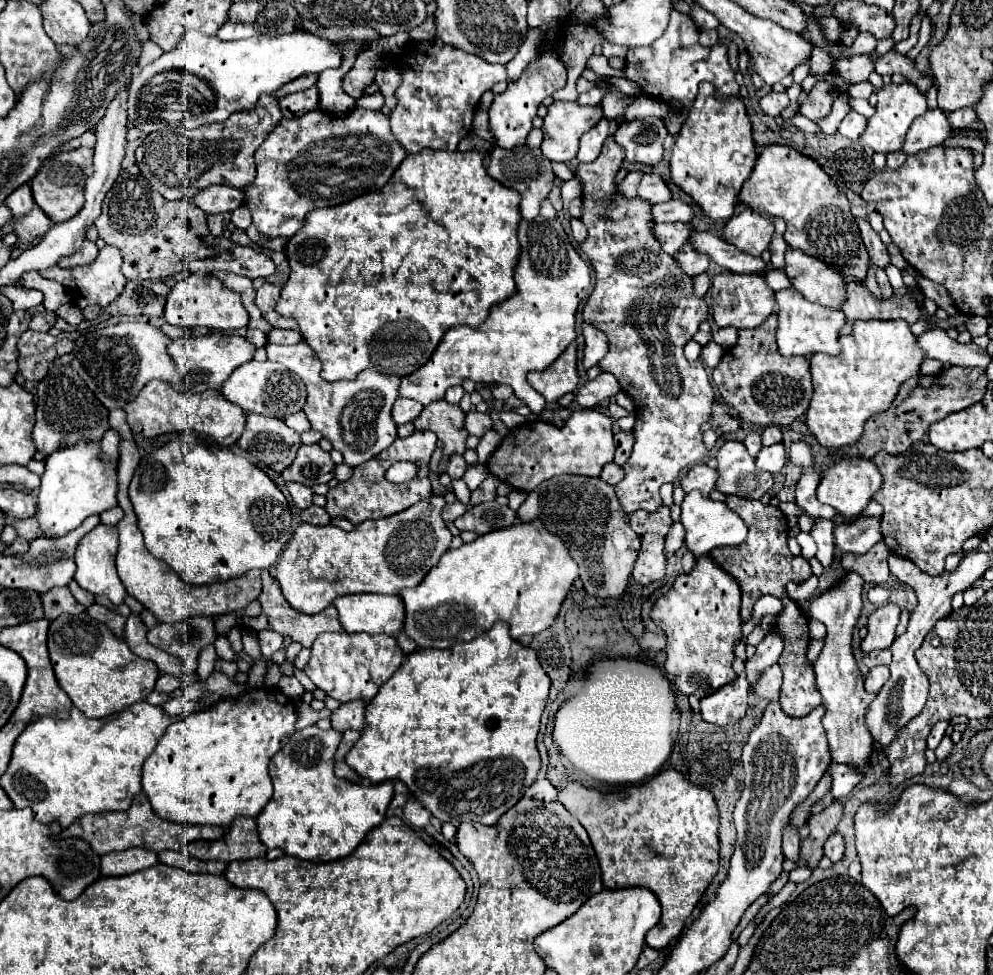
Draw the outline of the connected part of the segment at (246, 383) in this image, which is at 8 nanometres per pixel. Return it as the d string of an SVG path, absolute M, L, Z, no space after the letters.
M247 362L241 364L221 386L221 394L241 406L245 412L257 412L263 416L273 418L285 418L289 414L295 414L303 408L305 402L305 388L297 374L287 370L285 366L279 366L275 362Z

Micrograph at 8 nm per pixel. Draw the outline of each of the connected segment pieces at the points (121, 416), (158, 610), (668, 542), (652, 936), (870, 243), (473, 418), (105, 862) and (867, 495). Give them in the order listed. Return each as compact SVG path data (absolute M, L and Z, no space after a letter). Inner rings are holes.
M117 408L109 411L109 425L121 432L121 437L127 441L133 440L133 434L126 422L126 415L122 408Z
M121 440L121 458L119 458L119 468L117 468L117 476L119 476L119 490L117 490L117 500L119 506L123 508L125 516L123 520L117 524L119 530L119 552L117 552L117 574L119 580L123 582L125 590L129 596L137 598L147 610L151 610L151 614L159 620L159 622L183 622L189 616L219 616L219 614L229 614L235 610L243 610L247 608L253 600L257 600L257 596L261 594L261 578L259 578L259 570L251 570L251 574L245 574L243 578L235 578L231 582L225 584L211 584L211 586L187 586L187 582L183 582L183 578L179 578L179 574L175 570L171 570L163 560L153 558L145 544L143 544L143 536L141 530L137 526L137 516L133 512L133 506L129 502L127 496L127 488L129 482L133 478L133 472L139 464L139 452L135 448L135 442L123 442ZM229 586L235 588L233 596L227 594L225 590L229 590Z
M675 522L675 524L671 526L671 530L667 532L667 536L665 536L665 554L671 556L671 554L675 554L677 550L681 550L683 538L685 538L685 530L683 530L681 522Z
M669 768L669 770L659 772L657 776L653 776L641 786L625 788L623 792L619 792L619 798L613 798L613 800L609 800L603 794L597 794L597 790L587 788L579 782L569 782L559 792L559 802L583 824L583 828L587 828L601 872L603 872L605 888L617 890L617 888L643 886L643 888L649 888L661 902L663 916L661 916L661 922L647 932L645 936L647 944L657 950L673 946L679 940L685 924L689 922L697 902L701 900L713 876L717 874L719 812L717 812L713 794L709 790L693 786L689 780L685 780L681 772Z
M861 218L861 220L857 220L857 222L859 222L861 238L863 238L863 242L865 242L867 250L869 250L869 256L871 256L873 264L879 266L879 268L885 268L885 266L889 264L889 254L887 254L885 244L881 242L879 234L869 226L869 222L867 222L865 218Z
M469 412L465 416L465 430L473 436L483 436L487 430L491 430L491 416L481 412Z
M129 848L101 856L103 876L125 876L157 864L157 854L147 848Z
M843 458L843 460L833 462L827 470L823 470L821 482L817 486L817 500L833 506L847 520L853 520L853 518L859 518L861 512L865 510L865 506L871 502L871 494L875 494L875 490L879 490L881 480L883 478L873 460Z

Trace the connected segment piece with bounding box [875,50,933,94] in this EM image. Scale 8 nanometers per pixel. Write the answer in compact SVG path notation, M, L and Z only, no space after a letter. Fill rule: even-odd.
M891 50L887 52L885 56L879 56L875 58L875 72L885 76L885 74L901 74L905 76L907 80L915 82L915 86L919 88L919 92L927 92L929 86L933 84L933 78L927 78L927 76L921 76L915 68L913 68L913 62L909 58L905 58L903 54Z

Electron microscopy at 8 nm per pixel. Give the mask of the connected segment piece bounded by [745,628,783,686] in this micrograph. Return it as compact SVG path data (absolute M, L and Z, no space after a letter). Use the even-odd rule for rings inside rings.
M773 628L763 638L763 642L757 646L757 652L755 652L753 660L745 662L747 680L749 680L751 686L755 686L755 682L763 674L763 670L767 670L769 666L773 666L779 660L781 652L783 652L783 636L777 632L777 628Z

